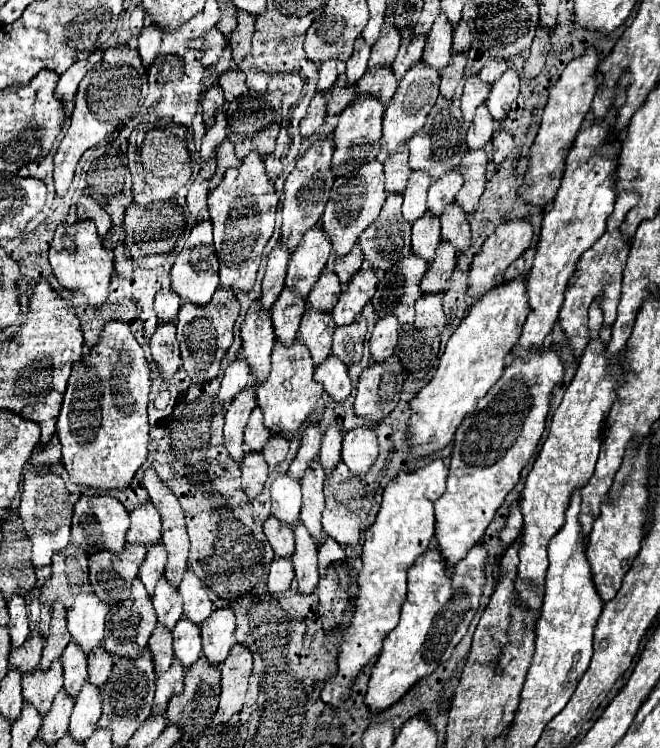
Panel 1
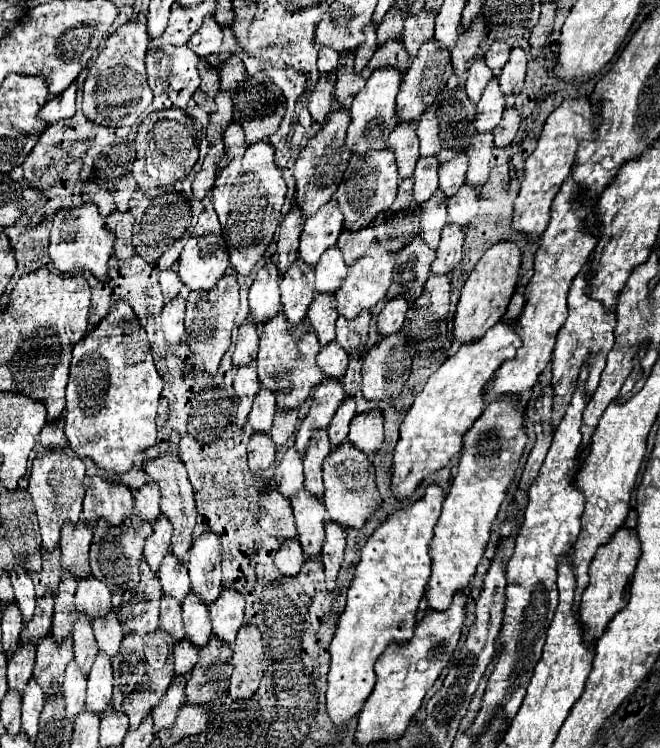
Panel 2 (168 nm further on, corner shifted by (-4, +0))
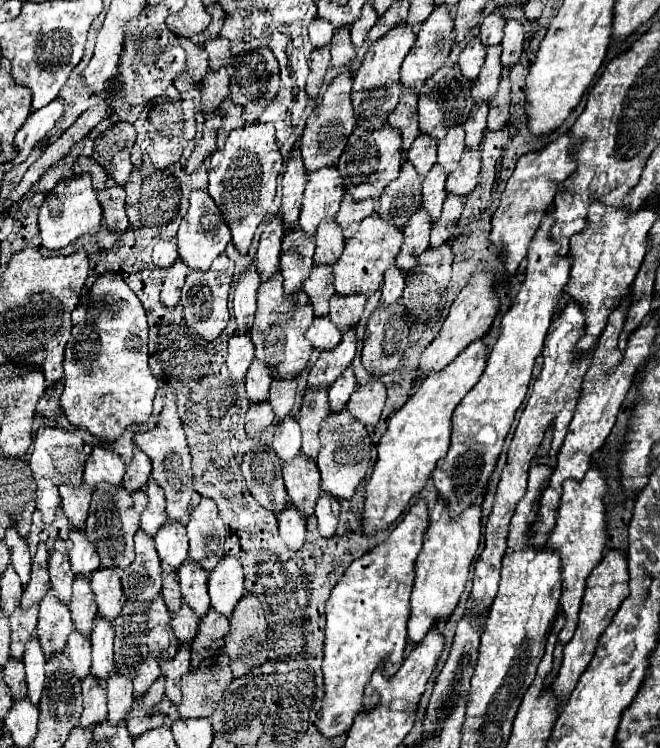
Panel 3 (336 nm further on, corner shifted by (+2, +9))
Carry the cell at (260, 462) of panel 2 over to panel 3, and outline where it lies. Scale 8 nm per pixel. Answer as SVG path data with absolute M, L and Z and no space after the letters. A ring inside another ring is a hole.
M270 404L262 406L250 406L246 414L246 434L248 438L260 438L262 432L266 432L274 424L274 412L270 410Z

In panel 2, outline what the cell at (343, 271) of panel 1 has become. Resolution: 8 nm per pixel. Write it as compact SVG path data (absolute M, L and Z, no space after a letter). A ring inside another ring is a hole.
M364 229L364 231L358 231L356 235L342 233L336 245L342 251L344 261L348 265L352 265L354 259L360 259L360 255L364 255L364 249L368 249L372 245L372 241L374 241L374 231L372 229Z

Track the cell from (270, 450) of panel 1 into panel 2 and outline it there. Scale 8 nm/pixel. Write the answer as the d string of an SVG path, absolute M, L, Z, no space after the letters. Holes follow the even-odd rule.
M276 411L276 419L270 431L272 441L276 445L286 445L296 431L296 421L298 421L298 411Z

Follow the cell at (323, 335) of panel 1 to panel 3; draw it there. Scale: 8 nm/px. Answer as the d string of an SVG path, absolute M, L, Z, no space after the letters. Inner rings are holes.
M314 266L314 270L310 272L310 278L304 282L302 288L314 306L314 316L316 318L328 316L328 300L334 294L332 268L330 266Z

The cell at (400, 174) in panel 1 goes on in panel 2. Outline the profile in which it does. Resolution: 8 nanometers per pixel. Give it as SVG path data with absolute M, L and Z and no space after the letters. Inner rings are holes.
M398 123L396 129L390 133L388 147L394 149L394 153L396 153L400 177L402 179L404 177L412 177L412 171L414 171L416 161L420 157L416 123Z

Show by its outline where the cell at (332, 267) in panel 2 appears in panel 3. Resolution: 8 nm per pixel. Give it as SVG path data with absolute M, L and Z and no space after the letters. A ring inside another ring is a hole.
M322 222L322 226L318 226L318 234L314 238L316 238L314 264L332 266L334 262L338 262L338 258L342 256L342 250L344 250L344 238L342 238L342 230L338 230L338 224Z

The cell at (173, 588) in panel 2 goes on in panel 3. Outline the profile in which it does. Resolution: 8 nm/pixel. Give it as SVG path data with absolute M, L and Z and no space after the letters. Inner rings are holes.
M166 522L156 534L156 550L162 562L178 570L188 558L188 538L182 522Z

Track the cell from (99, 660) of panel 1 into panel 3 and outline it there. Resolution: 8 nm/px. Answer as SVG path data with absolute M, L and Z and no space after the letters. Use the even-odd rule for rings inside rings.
M100 568L94 572L94 578L90 578L90 584L94 590L94 602L98 606L98 614L106 622L114 622L120 614L120 598L122 598L118 572L110 568Z

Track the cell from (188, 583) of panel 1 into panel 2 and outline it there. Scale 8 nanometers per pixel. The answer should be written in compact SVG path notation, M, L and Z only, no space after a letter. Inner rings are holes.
M212 531L202 533L188 551L188 571L192 579L192 591L198 593L204 603L218 599L222 587L216 587L216 575L222 577L222 543Z

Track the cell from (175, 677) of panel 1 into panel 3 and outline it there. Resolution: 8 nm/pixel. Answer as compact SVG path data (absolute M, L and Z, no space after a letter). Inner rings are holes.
M182 604L182 610L178 614L170 616L170 626L178 638L178 644L186 646L194 640L194 634L198 630L198 622L200 622L198 616L186 604Z

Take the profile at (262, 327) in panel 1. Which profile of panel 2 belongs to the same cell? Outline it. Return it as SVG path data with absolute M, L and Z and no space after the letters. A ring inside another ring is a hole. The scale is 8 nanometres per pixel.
M272 259L266 261L266 265L256 273L256 279L250 287L250 313L258 323L264 323L266 319L274 317L280 307L280 271L276 271L276 263Z

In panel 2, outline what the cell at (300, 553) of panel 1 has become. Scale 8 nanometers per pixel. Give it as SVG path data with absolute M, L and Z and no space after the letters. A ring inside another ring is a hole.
M306 489L292 495L292 509L296 517L298 541L308 557L318 557L324 543L324 503L316 495L308 495Z

